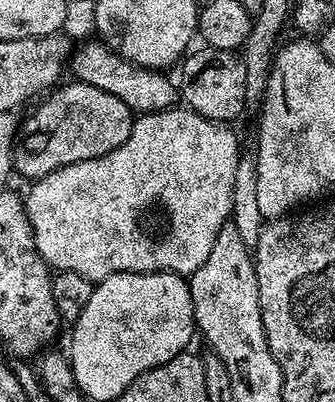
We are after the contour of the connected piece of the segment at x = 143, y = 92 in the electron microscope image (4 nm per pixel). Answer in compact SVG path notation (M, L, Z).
M92 39L80 49L78 46L71 53L69 73L70 71L72 73L70 76L74 80L83 81L93 87L101 87L101 91L109 91L109 95L117 95L117 99L121 99L121 103L125 103L125 107L129 107L135 115L170 109L181 97L176 82L172 78L170 81L166 72L134 65L124 57L117 56L98 39Z

